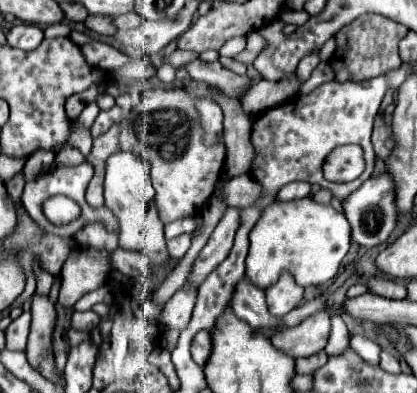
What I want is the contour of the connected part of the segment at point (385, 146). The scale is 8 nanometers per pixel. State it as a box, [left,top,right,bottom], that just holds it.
[372,117,392,159]

